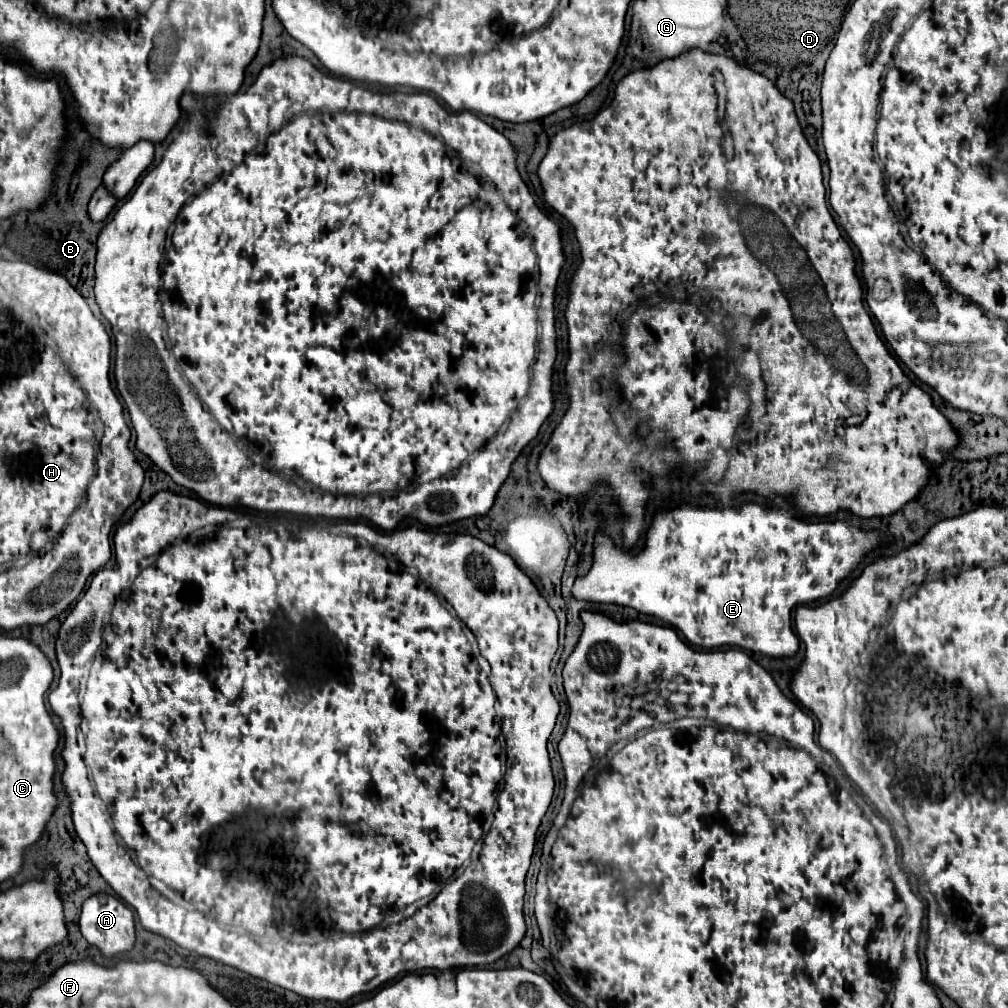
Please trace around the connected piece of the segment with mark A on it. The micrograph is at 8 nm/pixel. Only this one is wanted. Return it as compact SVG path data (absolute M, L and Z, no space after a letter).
M96 893L90 899L86 899L86 903L82 905L78 923L80 923L80 931L84 939L90 945L96 945L106 957L114 957L124 951L130 951L134 945L134 915L122 901L118 901L112 895Z

